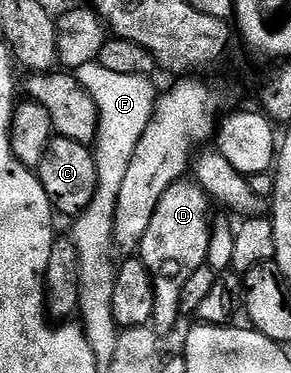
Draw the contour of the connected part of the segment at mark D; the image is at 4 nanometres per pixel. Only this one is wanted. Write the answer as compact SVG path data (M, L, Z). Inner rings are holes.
M179 182L168 186L156 206L156 214L152 214L152 222L148 222L148 230L144 234L140 245L140 258L144 266L150 272L150 277L154 283L154 319L153 327L159 333L165 334L169 328L174 328L180 321L180 290L184 290L184 282L196 271L201 264L207 263L209 238L212 231L212 221L210 222L211 201L205 192L198 187L197 183Z

